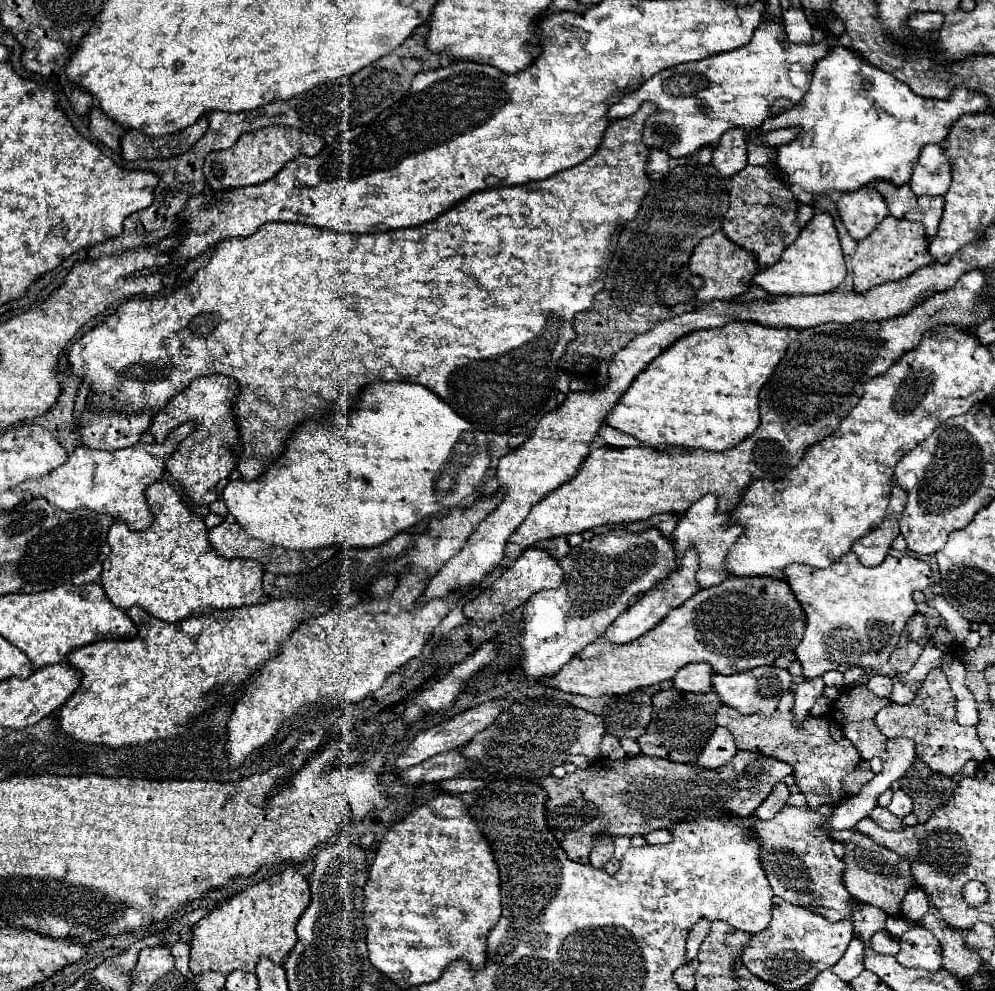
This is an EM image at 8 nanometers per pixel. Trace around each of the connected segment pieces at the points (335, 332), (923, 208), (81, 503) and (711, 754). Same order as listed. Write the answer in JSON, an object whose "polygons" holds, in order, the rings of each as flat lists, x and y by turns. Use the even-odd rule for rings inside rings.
{"polygons":[[[643,103,637,113,625,119,611,121,603,133,601,145,597,151,583,163,559,171,553,177,543,181,531,181,515,187,499,187,477,191,465,201,459,201,453,209,439,215,437,219,411,229,397,229,389,233,373,233,373,235,351,235,337,233,327,229,317,229,301,223,265,223,251,237,239,237,217,243,209,263,201,267,193,279,185,281,179,289,169,295,153,297,153,299,129,299,119,305,109,317,99,321,93,329,89,329,79,341,71,345,67,351,69,375,79,377,81,381,89,381,89,397,87,405,93,411,109,411,109,413,141,413,141,411,161,411,169,397,183,391,193,379,205,375,227,375,239,383,239,395,233,401,235,423,239,427,239,447,235,449,237,471,241,479,251,481,257,479,285,449,285,439,291,431,309,417,321,417,329,405,327,401,353,401,353,397,361,391,361,387,373,381,411,381,419,383,433,393,437,393,453,411,457,411,463,419,473,423,483,433,505,433,505,427,525,425,533,415,537,415,547,403,549,395,555,389,555,367,559,357,565,351,565,345,573,339,573,317,579,311,591,307,597,291,603,289,603,273,607,263,613,257,615,243,619,231,637,215,643,197,647,195,651,181,645,173,645,161,649,149,641,141,643,123,655,111,653,103]],[[919,197,919,207,909,219,923,223,927,237,933,237,937,233,941,215,943,215,943,199,941,197]],[[185,423,171,431,169,439,165,439,163,443,137,443,129,449,117,451,89,449,79,445,73,453,69,453,69,459,61,467,53,469,41,479,23,483,21,489,29,491,35,497,47,499,51,505,63,511,87,507,97,513,107,513,115,521,125,521,131,531,143,531,153,521,153,515,145,505,143,491,147,485,155,483,163,475,165,459,177,449,177,443,193,431,193,427,193,423]],[[717,727,695,763,701,767,721,767,727,765,735,757,735,753,737,747,731,733,725,727]]]}

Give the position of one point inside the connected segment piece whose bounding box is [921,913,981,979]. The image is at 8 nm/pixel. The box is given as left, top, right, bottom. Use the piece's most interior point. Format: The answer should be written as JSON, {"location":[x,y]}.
{"location":[957,960]}

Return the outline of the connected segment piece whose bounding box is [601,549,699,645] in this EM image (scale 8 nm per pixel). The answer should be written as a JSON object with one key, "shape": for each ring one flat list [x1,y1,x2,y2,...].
{"shape":[[693,549,685,551,683,555,683,561,681,561,681,567,669,575,669,579,665,579,661,585,657,585,655,589,651,589,647,595,643,595,643,599,639,599,635,605,631,605,623,615,619,615,615,619,615,623,611,623,605,633,601,635,603,641,609,641,613,645,623,645,623,643,631,643,633,639,641,637,643,633,647,633,653,625,659,625,667,615,669,611,681,607,689,597,693,597,699,587,695,583,695,573,697,573,697,555]]}

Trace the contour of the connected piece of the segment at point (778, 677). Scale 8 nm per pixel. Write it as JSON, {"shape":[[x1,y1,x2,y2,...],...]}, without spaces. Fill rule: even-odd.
{"shape":[[757,667,735,675,713,673,713,691,717,691,717,695,725,705,737,709,741,715,755,715,755,713,771,715,777,709,781,695,789,691,791,683,793,683,793,677,789,675,789,671,785,669,779,671,777,667]]}

